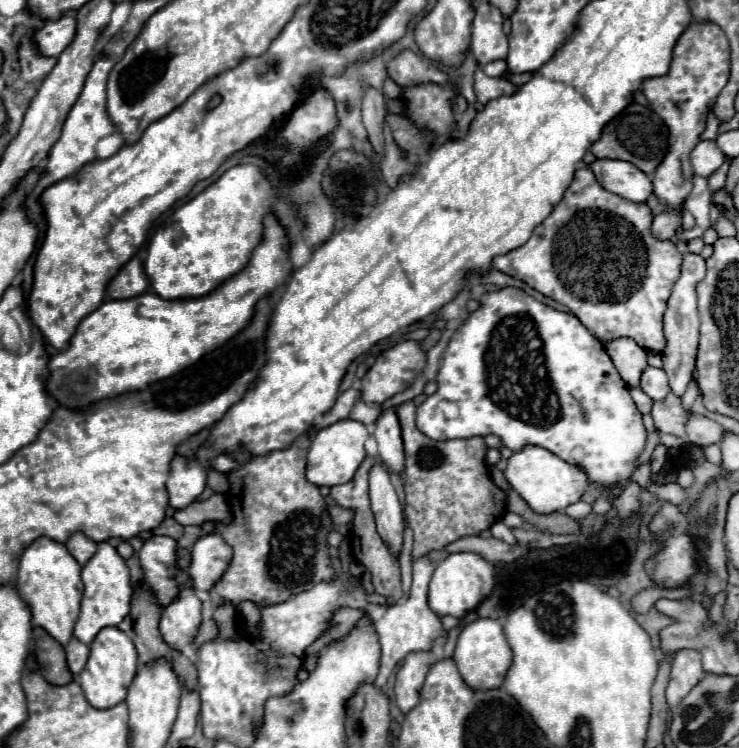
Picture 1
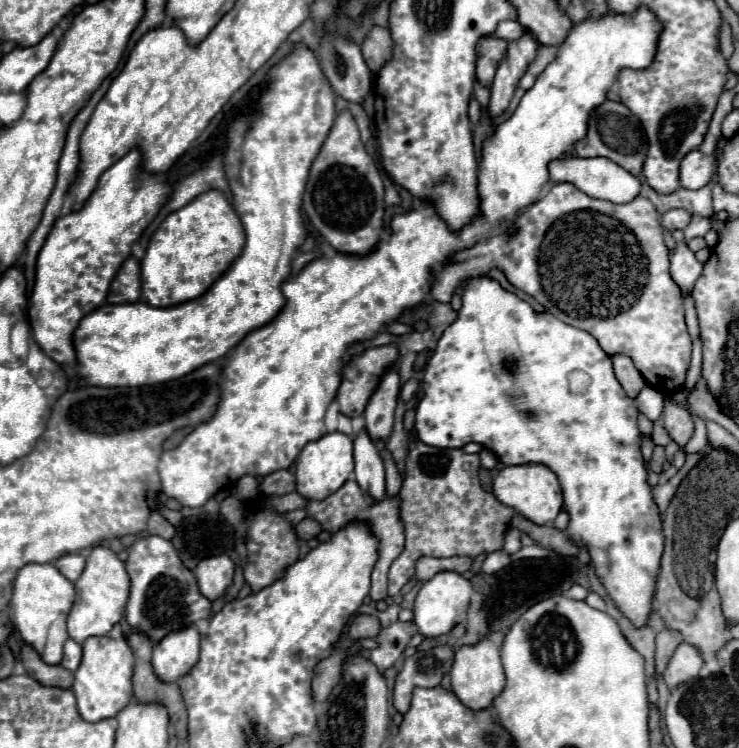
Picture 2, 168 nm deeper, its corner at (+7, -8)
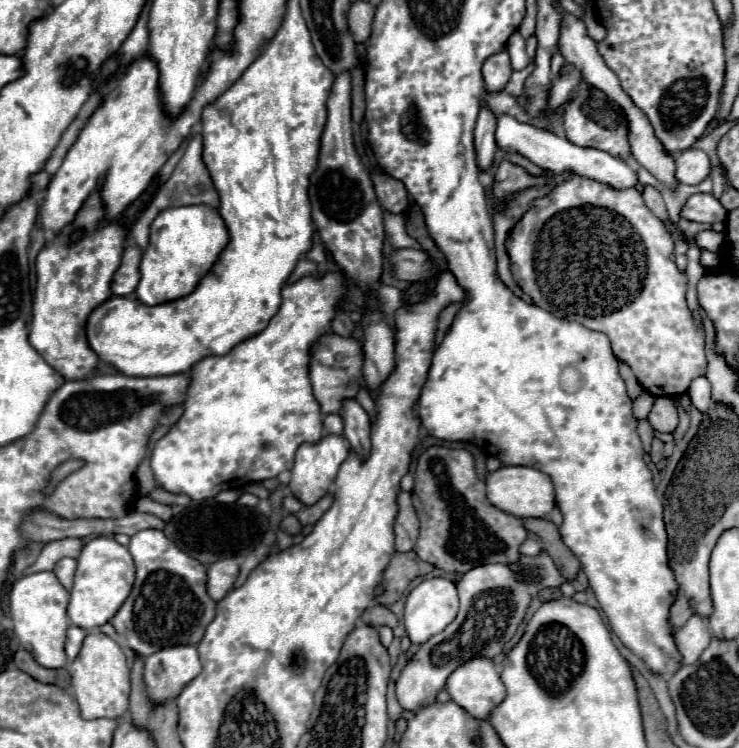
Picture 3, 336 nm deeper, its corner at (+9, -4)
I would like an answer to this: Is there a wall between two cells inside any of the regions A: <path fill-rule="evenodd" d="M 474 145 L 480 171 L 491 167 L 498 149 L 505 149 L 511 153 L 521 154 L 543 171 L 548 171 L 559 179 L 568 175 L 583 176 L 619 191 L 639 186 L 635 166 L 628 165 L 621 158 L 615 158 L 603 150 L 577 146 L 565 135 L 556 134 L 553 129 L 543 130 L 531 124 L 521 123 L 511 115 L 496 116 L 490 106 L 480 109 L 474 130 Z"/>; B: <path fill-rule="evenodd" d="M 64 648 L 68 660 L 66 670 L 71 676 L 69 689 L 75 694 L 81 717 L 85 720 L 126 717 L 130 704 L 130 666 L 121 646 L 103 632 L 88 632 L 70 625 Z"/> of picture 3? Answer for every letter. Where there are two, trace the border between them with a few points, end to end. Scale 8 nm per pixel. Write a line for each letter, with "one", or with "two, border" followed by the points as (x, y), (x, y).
A: two, border (497, 116), (494, 139), (498, 148)
B: two, border (89, 632), (82, 639), (77, 655), (68, 663)

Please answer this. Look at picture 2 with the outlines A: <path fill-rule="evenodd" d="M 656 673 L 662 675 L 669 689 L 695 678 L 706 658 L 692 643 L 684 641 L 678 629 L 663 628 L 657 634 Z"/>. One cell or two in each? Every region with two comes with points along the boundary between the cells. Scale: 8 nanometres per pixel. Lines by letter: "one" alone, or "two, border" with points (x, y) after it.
A: two, border (683, 640), (668, 659), (662, 674)

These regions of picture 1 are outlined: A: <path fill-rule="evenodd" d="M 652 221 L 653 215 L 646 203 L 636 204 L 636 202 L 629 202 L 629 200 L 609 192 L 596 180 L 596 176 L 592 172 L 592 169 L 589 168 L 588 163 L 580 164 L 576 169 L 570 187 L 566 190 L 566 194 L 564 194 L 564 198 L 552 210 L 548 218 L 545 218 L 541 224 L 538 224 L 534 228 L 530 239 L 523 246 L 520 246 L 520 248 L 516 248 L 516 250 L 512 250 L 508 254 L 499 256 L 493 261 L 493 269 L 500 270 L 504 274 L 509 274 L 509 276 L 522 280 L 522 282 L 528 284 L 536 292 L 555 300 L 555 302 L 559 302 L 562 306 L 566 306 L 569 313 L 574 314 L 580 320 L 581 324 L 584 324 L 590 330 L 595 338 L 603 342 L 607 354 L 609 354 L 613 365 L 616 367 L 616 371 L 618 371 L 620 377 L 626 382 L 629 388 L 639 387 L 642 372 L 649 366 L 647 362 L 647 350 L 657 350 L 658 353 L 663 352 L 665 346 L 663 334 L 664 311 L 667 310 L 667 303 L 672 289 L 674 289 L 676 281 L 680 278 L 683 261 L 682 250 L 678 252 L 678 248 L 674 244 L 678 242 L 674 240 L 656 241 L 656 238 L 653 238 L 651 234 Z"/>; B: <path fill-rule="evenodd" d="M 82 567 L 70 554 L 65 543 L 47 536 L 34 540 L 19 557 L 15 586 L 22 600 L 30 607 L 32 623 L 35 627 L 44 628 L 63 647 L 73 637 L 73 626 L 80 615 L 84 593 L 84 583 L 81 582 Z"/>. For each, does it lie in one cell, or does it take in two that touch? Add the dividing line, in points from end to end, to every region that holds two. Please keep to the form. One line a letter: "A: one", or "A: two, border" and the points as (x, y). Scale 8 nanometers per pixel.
A: two, border (603, 343), (609, 339), (626, 336), (631, 337), (646, 350)
B: one

